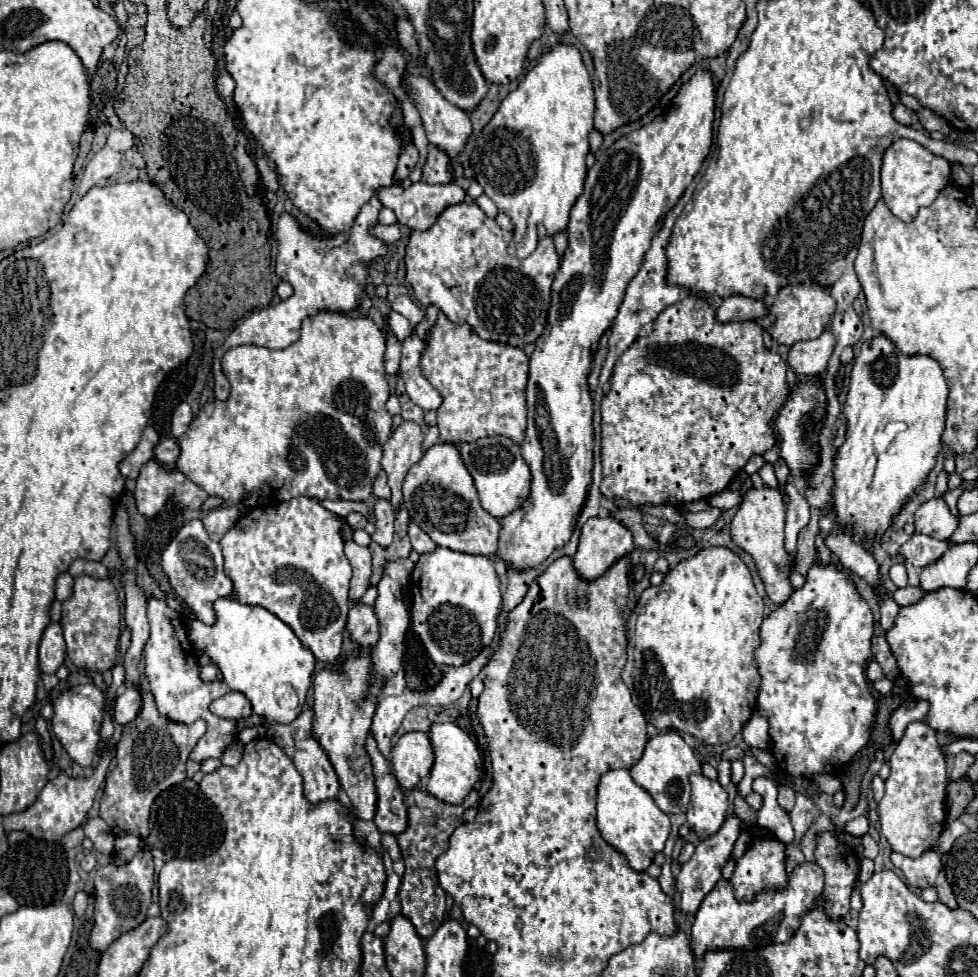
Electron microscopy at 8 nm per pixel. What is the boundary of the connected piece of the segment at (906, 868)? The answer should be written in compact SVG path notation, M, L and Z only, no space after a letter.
M934 850L924 852L924 856L920 856L920 858L906 858L906 856L900 856L898 852L892 852L890 860L894 862L894 866L898 866L902 870L908 884L914 888L920 888L920 890L934 886L934 880L942 868L940 856Z

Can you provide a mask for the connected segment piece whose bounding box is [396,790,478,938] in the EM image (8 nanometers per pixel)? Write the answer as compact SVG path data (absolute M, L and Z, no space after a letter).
M412 790L406 794L408 828L396 836L406 866L398 896L402 902L402 914L408 916L408 920L414 924L416 932L422 938L430 938L440 928L446 914L446 892L438 884L438 874L434 868L436 858L446 852L452 832L462 824L462 812L470 806L476 806L476 802L478 802L478 794L472 791L458 806L442 802L432 794L428 794L426 790Z

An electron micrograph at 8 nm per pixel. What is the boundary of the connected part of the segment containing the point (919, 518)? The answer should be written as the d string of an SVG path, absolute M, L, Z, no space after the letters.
M942 496L930 498L916 512L916 532L932 536L936 540L948 540L958 526L958 516L954 516Z

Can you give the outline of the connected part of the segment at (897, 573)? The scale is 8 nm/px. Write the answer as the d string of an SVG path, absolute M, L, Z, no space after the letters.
M892 564L892 568L890 568L890 578L892 578L892 582L894 582L898 588L904 588L904 586L906 586L906 568L904 568L904 564Z

